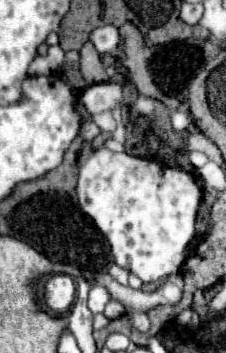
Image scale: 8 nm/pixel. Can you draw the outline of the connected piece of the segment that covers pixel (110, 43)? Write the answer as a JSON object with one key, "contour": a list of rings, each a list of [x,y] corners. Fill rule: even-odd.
{"contour":[[[103,25],[97,27],[89,33],[89,41],[95,45],[99,55],[107,55],[107,53],[115,53],[119,47],[119,29],[113,25]]]}

